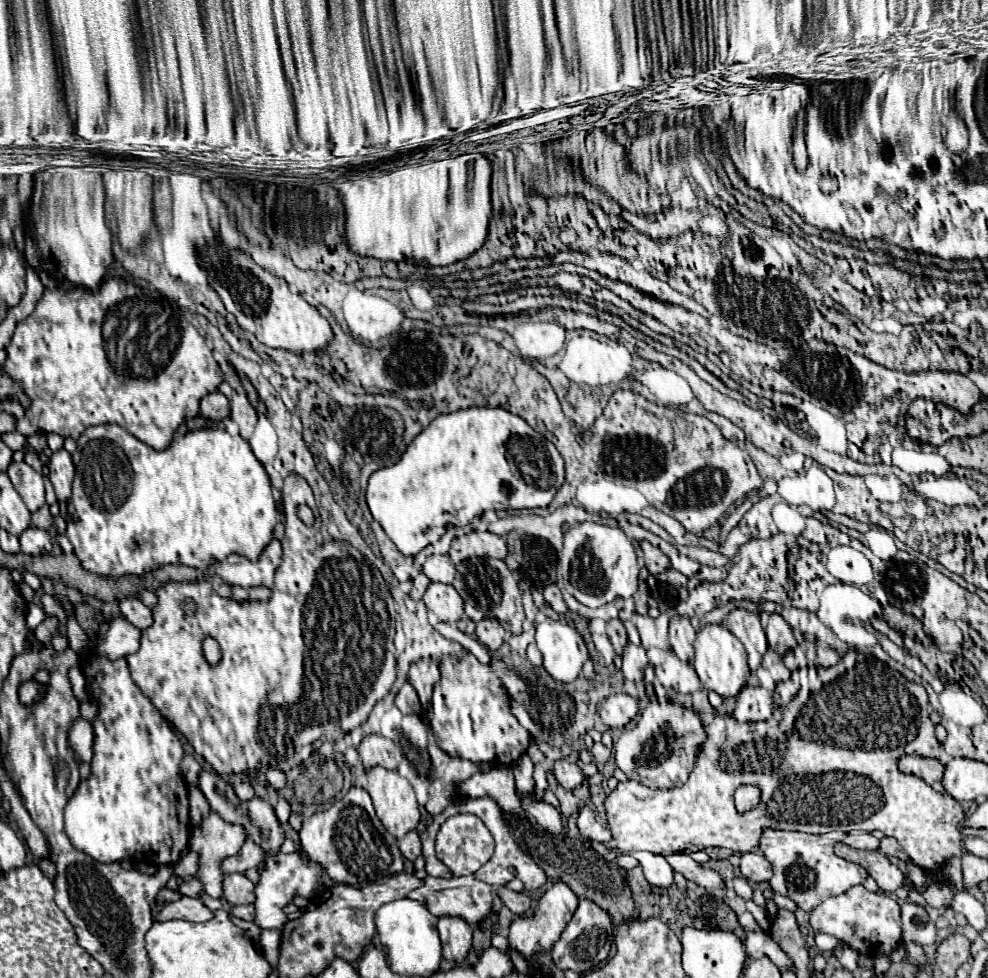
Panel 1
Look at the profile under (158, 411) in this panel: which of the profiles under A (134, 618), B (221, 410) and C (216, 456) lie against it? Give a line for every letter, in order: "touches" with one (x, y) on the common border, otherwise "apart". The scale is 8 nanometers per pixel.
A: apart
B: touches (202, 397)
C: touches (129, 433)

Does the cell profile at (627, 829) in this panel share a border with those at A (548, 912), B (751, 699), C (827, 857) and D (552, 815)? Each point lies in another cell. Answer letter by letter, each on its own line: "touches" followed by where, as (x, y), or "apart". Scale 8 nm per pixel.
A: apart
B: touches (773, 707)
C: touches (776, 829)
D: apart

